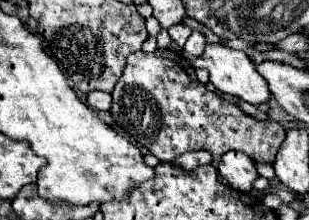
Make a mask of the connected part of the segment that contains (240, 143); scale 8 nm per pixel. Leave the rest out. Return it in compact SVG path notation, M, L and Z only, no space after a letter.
M157 49L155 53L137 51L127 57L125 71L115 85L111 113L133 139L161 161L171 161L187 151L207 149L213 155L241 151L255 163L273 165L285 141L285 129L277 121L259 121L239 105L217 97L197 81L193 65L171 49Z

